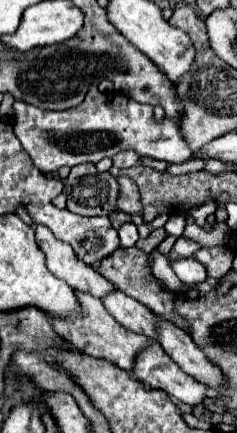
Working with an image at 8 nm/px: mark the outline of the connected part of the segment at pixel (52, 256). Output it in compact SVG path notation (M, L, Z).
M35 224L35 236L37 236L39 248L47 256L49 272L65 280L73 290L87 292L95 298L105 298L107 294L115 292L115 286L111 286L107 278L95 272L93 266L87 266L83 260L79 260L77 254L71 250L71 246L57 240L47 230L47 226Z

